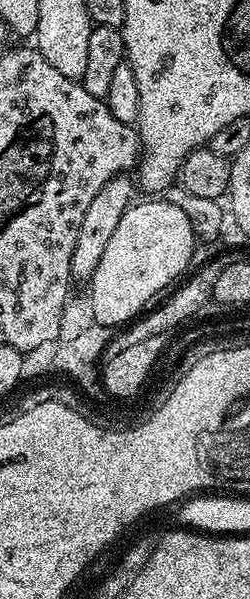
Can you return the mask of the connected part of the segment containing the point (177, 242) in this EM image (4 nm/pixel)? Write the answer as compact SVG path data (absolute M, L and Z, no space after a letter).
M166 200L144 201L148 202L137 201L129 206L122 220L118 220L118 229L115 230L114 236L110 236L110 244L106 244L106 252L102 252L102 260L98 260L98 268L90 283L92 314L96 317L93 319L97 326L120 328L131 323L149 305L147 302L159 290L167 291L189 269L188 261L192 258L192 249L198 245L196 234L190 228L190 220L186 220L182 208Z

